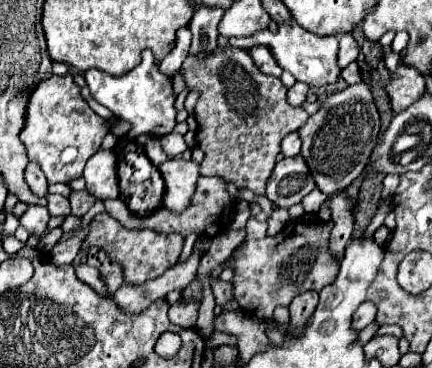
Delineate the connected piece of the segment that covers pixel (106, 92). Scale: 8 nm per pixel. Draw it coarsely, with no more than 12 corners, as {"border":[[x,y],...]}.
{"border":[[151,50],[123,76],[85,72],[93,100],[133,124],[171,134],[173,80]]}

